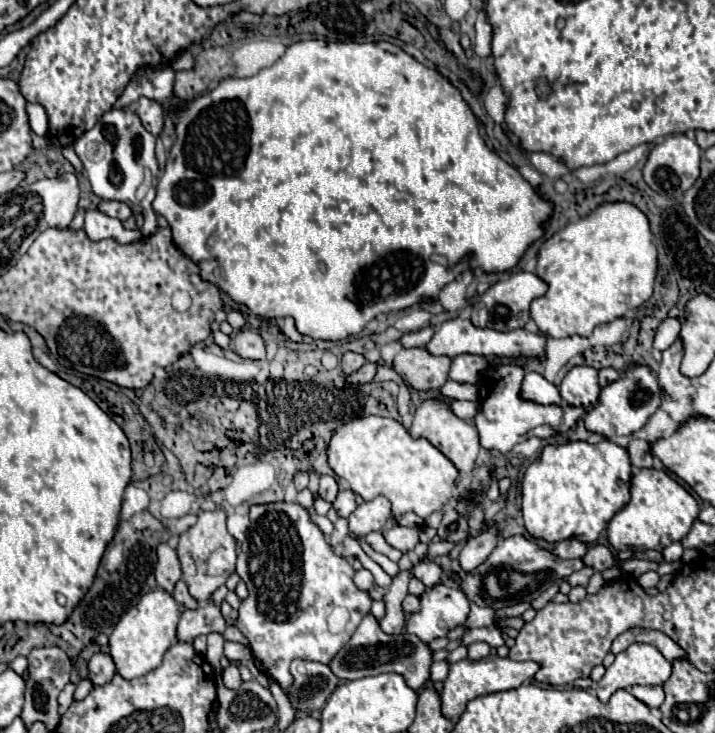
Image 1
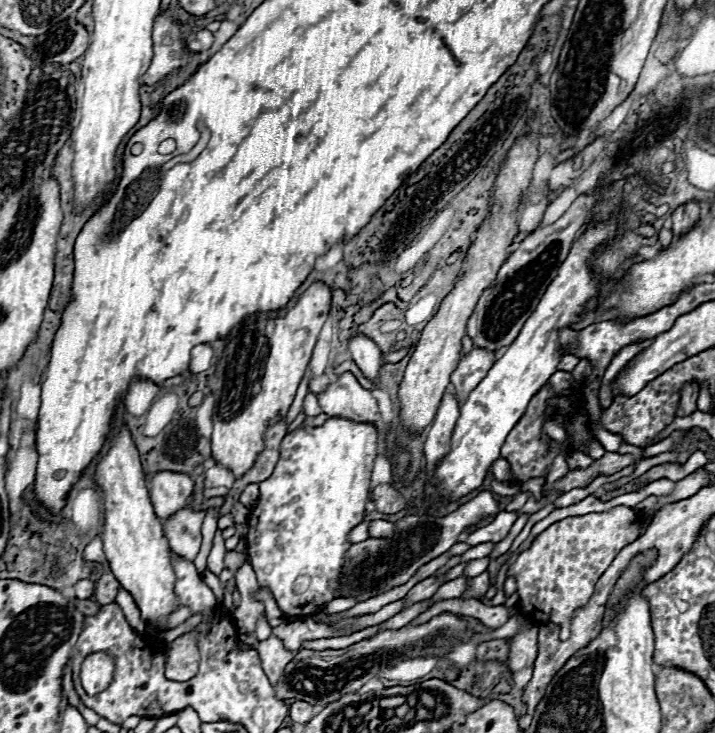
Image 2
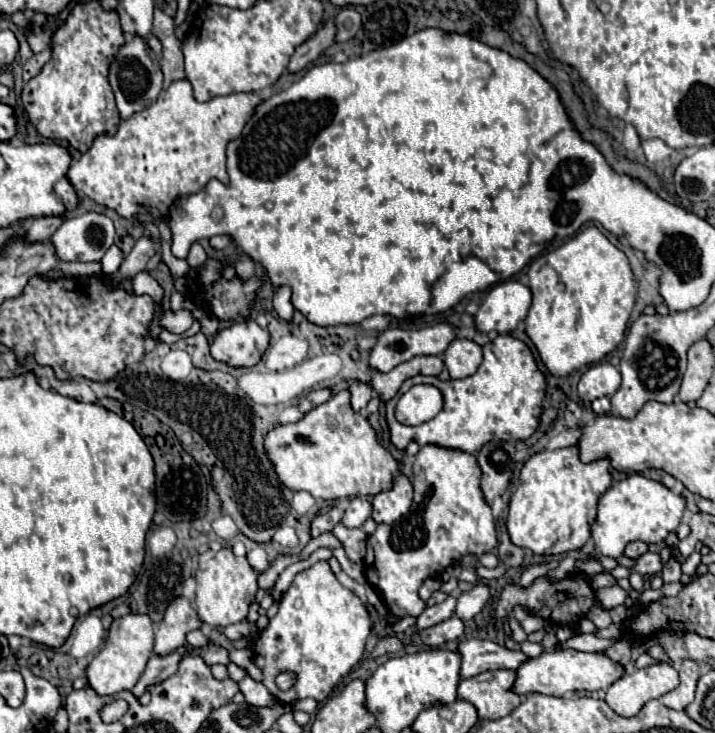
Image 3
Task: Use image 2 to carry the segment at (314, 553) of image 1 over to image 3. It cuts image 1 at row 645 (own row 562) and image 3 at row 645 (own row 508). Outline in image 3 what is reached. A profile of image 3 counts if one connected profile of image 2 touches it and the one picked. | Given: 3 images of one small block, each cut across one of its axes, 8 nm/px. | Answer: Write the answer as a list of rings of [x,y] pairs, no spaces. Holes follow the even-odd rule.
[[[320,560],[296,574],[278,604],[278,614],[270,618],[270,624],[254,640],[254,664],[264,674],[262,684],[282,704],[292,704],[300,698],[322,702],[340,678],[360,662],[370,630],[372,620],[366,606],[352,590],[336,580],[328,562]],[[282,670],[290,670],[298,676],[298,682],[288,692],[282,692],[274,684],[276,674]]]

